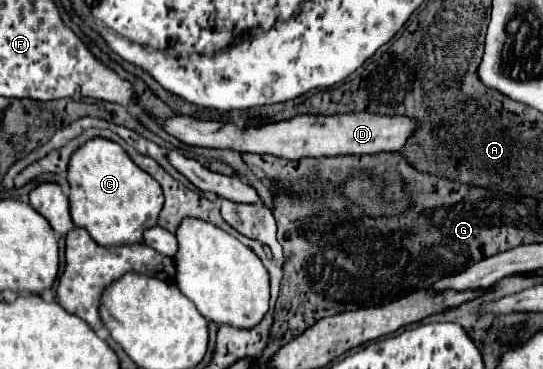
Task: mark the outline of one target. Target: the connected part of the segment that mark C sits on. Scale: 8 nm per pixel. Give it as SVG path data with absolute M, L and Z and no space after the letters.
M95 137L77 147L69 159L67 181L71 187L71 219L77 227L89 231L99 245L139 243L143 231L157 225L163 195L159 183L145 175L117 143Z

